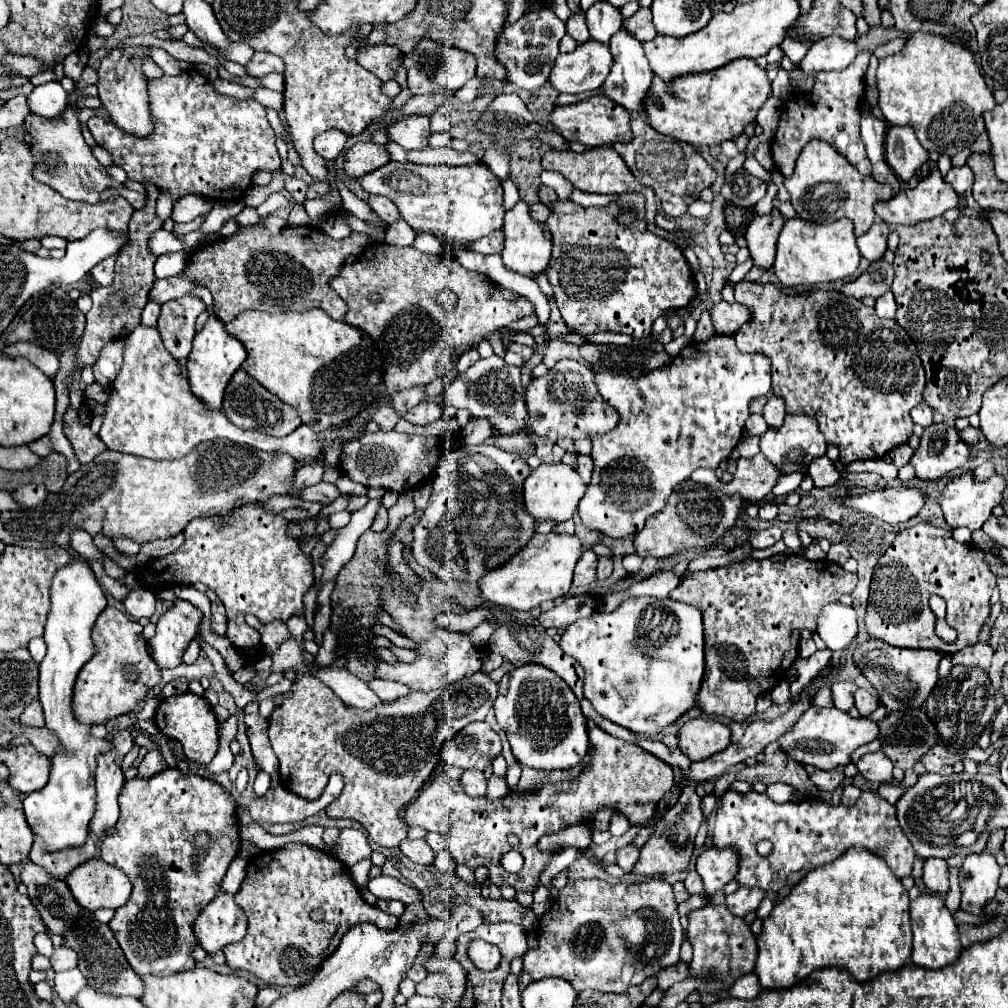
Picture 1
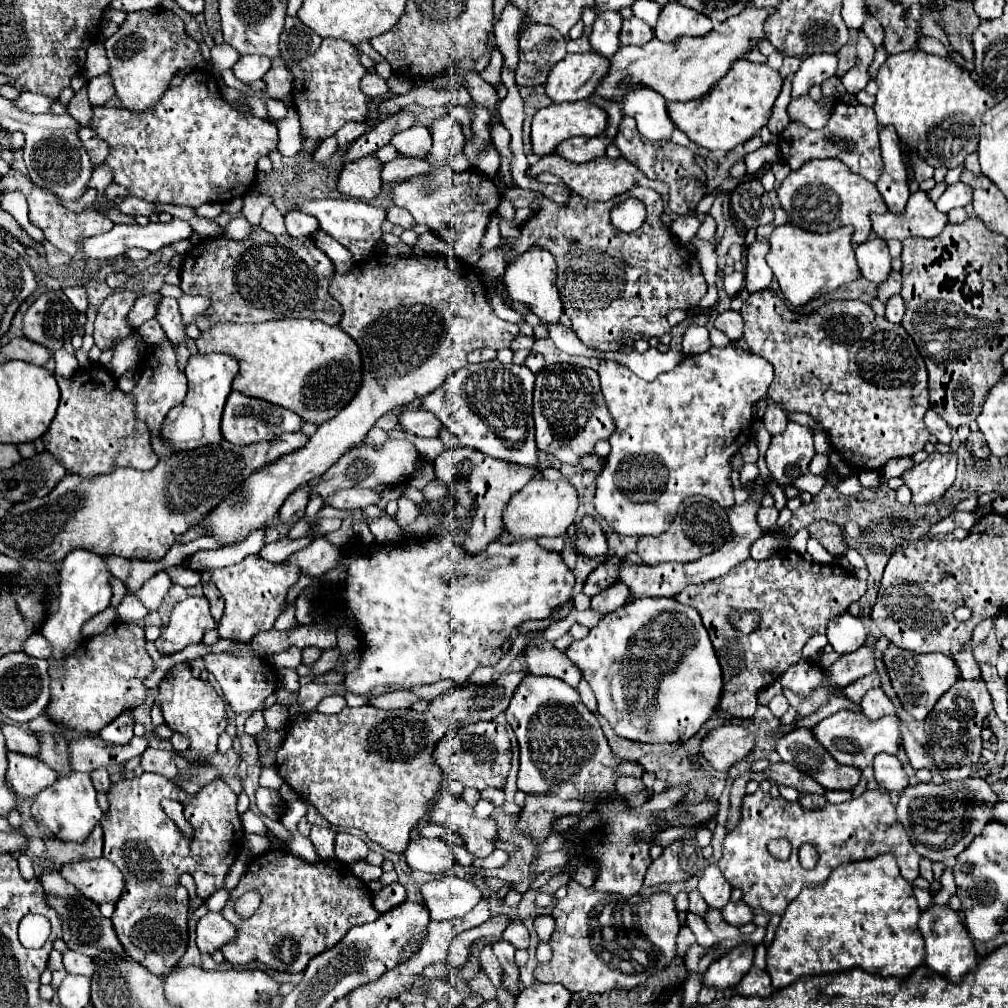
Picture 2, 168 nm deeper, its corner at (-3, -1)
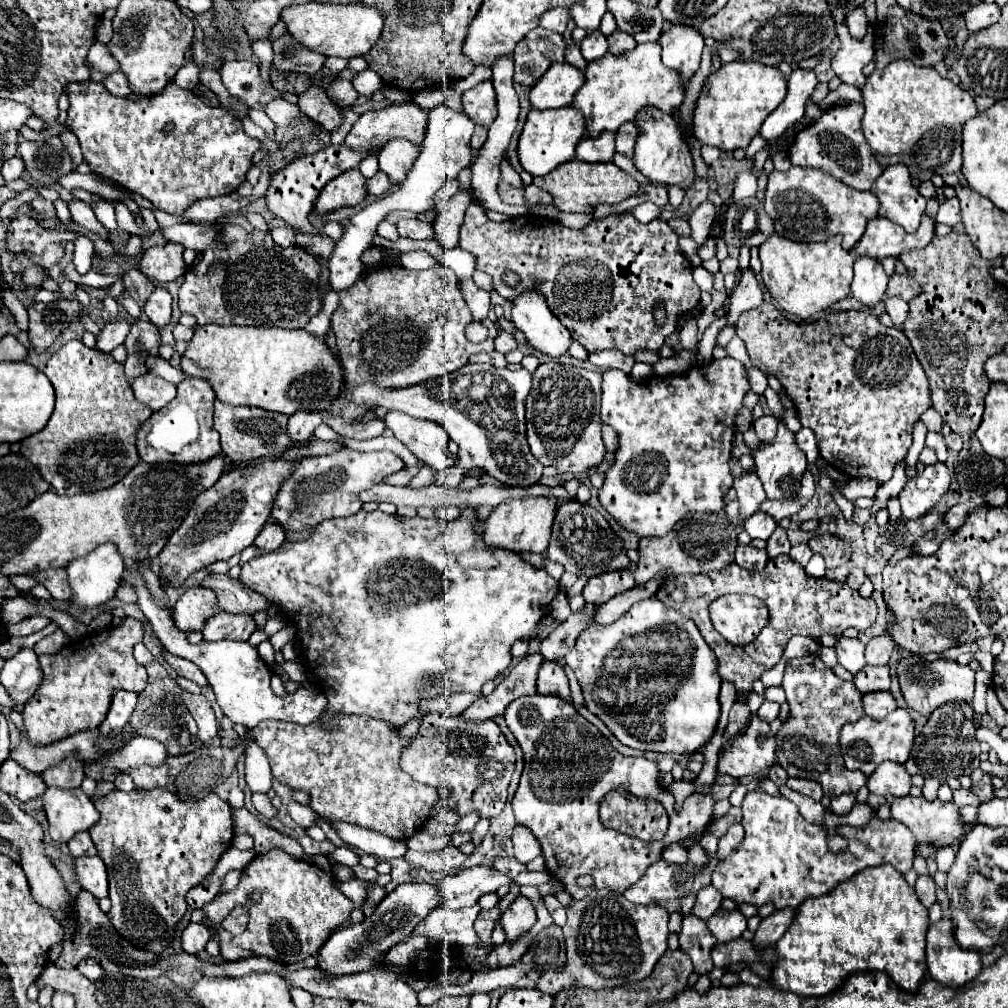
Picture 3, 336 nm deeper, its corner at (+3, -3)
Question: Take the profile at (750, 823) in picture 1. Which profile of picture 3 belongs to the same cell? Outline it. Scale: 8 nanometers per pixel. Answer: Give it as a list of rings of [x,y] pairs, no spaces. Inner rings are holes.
[[[748,792],[742,802],[742,812],[746,836],[712,872],[712,886],[736,904],[762,906],[772,902],[780,910],[798,908],[802,900],[830,892],[834,886],[846,882],[864,868],[888,862],[902,874],[912,868],[914,834],[892,818],[884,822],[874,816],[864,828],[838,826],[836,832],[848,840],[848,846],[842,852],[832,852],[828,848],[828,832],[818,824],[806,822],[798,808],[784,796],[776,798],[766,792]]]

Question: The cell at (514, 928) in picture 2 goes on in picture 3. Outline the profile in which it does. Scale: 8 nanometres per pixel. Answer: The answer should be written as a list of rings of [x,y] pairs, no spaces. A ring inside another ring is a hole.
[[[522,894],[516,896],[516,900],[506,908],[506,912],[500,918],[500,924],[504,926],[508,940],[514,940],[520,934],[528,932],[534,922],[536,922],[536,910],[532,902]]]

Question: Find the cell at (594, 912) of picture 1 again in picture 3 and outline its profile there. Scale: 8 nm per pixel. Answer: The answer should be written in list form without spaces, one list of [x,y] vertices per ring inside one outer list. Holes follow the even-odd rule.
[[[594,890],[582,900],[572,900],[572,904],[566,908],[566,914],[568,922],[562,928],[566,936],[566,966],[544,970],[536,986],[538,990],[550,996],[556,996],[560,990],[570,986],[586,986],[592,990],[600,990],[604,986],[624,986],[630,982],[644,980],[646,976],[650,976],[654,964],[668,948],[668,912],[662,906],[636,906],[616,892]]]

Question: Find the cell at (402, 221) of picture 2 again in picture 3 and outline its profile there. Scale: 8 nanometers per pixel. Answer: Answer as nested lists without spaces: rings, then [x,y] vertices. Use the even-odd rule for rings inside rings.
[[[402,218],[402,220],[398,220],[396,226],[398,226],[398,232],[402,238],[410,238],[410,240],[432,240],[434,238],[432,224],[426,224],[420,220]]]

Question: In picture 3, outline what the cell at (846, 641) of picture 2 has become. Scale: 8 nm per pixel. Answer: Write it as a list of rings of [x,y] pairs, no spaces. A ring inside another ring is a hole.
[[[838,638],[836,644],[838,662],[852,674],[858,674],[866,666],[864,658],[864,644],[858,638]]]

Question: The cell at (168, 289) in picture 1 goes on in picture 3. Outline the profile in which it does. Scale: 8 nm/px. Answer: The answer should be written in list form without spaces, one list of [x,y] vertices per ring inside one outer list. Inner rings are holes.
[[[114,320],[114,322],[106,322],[104,328],[100,330],[98,338],[96,338],[96,350],[100,352],[112,352],[118,344],[122,344],[126,340],[130,332],[130,324],[124,320]]]

